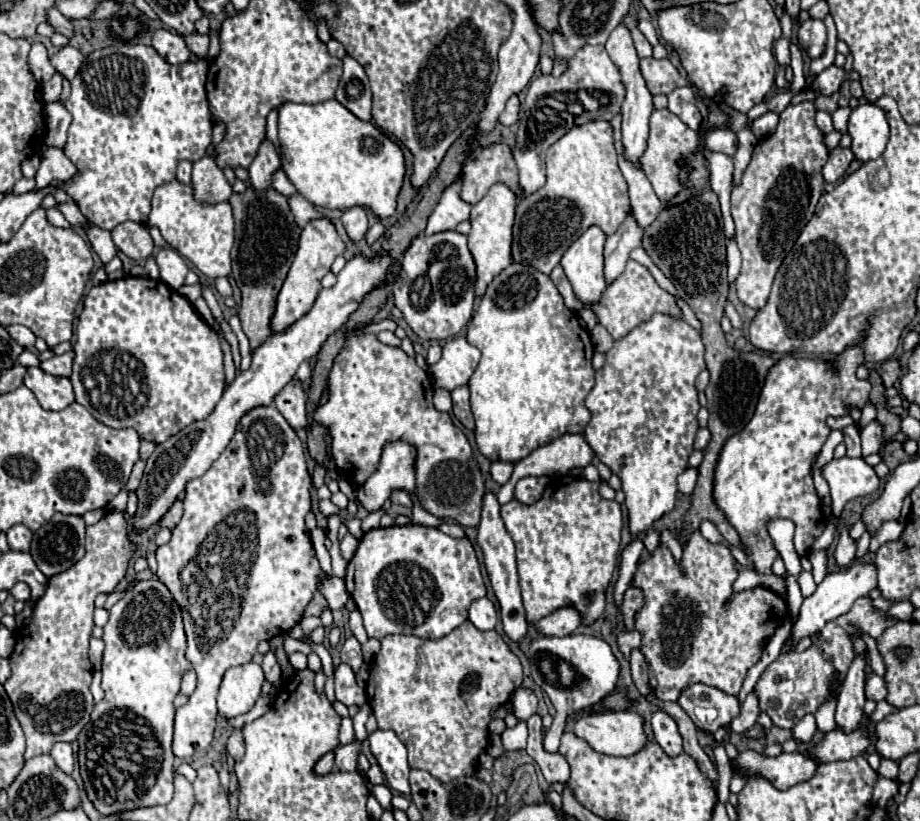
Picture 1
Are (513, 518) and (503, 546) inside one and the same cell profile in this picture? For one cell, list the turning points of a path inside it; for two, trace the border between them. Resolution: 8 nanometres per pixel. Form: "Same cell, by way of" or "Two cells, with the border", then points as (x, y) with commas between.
Two cells, with the border (501, 505), (500, 516), (504, 521), (506, 532), (512, 537), (515, 544), (521, 597), (526, 618), (529, 622)

